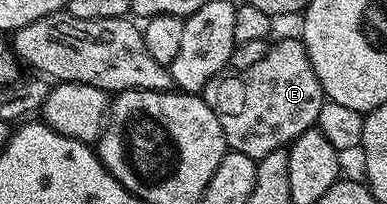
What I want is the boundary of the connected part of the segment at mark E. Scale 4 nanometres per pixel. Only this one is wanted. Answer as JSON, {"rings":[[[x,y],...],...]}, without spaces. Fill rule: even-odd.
{"rings":[[[297,37],[275,41],[264,60],[252,64],[252,68],[219,74],[202,89],[200,97],[216,112],[227,147],[255,160],[289,147],[305,130],[311,129],[324,101],[306,45]]]}

